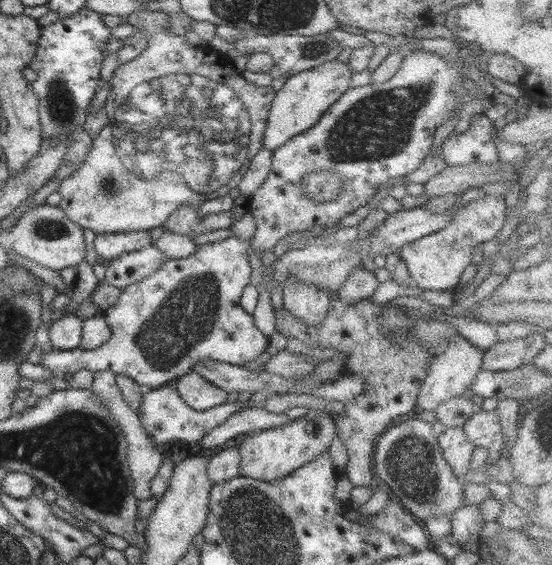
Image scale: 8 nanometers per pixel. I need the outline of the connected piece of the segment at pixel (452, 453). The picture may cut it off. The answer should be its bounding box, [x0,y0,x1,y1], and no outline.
[438,427,475,477]

